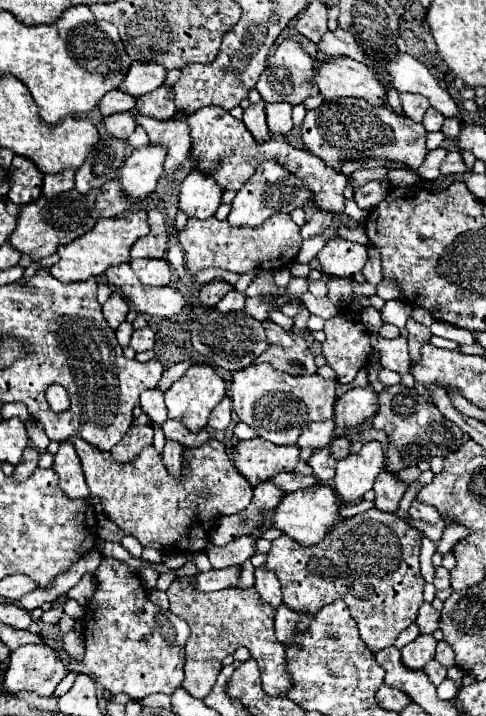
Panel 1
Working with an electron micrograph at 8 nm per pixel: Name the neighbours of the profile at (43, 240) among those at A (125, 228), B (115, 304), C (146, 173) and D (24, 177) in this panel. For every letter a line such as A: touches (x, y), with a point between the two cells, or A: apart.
A: touches (93, 226)
B: apart
C: touches (119, 192)
D: touches (30, 202)

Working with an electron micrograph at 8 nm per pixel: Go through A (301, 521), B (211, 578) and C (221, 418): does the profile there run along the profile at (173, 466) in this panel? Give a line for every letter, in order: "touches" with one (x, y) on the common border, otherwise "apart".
A: apart
B: apart
C: apart

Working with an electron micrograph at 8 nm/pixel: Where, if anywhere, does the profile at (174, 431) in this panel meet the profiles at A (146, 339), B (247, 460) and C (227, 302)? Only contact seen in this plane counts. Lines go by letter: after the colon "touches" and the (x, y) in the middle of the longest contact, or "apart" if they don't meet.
A: apart
B: apart
C: apart

